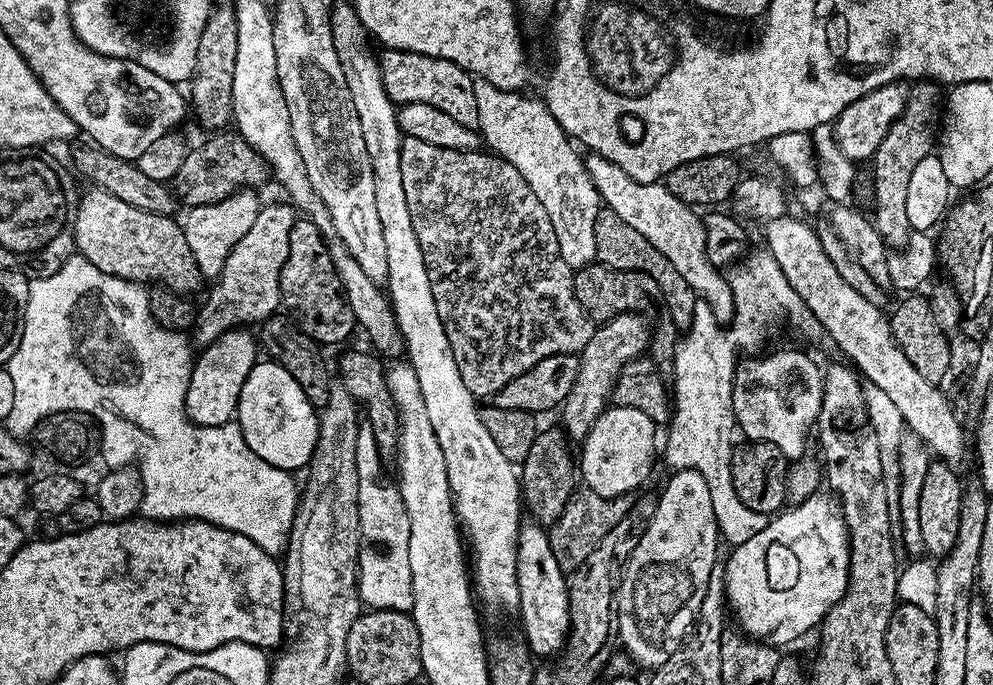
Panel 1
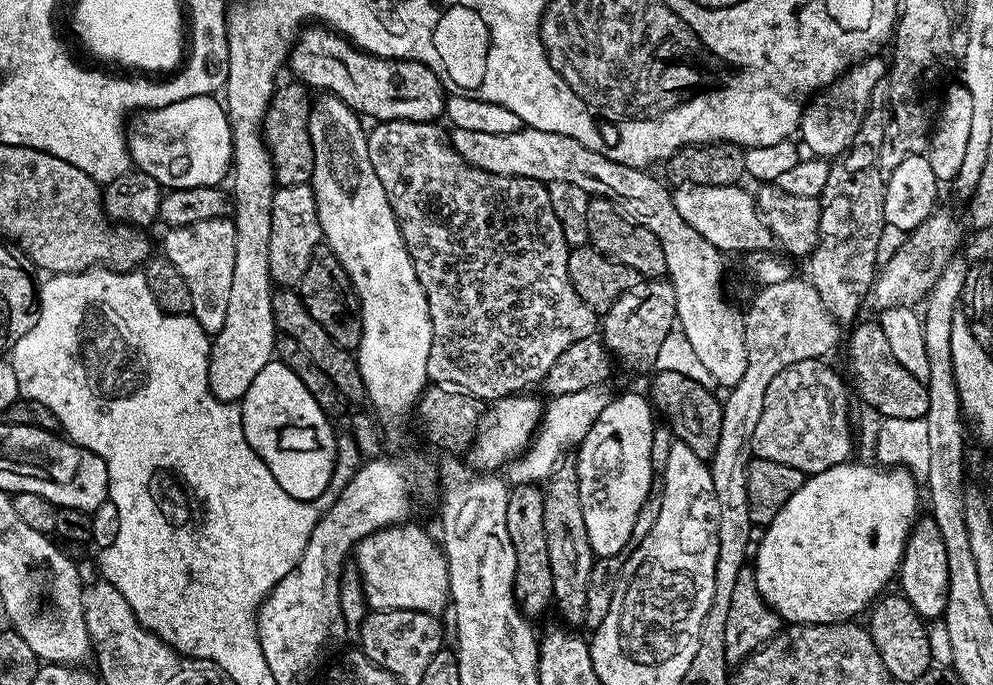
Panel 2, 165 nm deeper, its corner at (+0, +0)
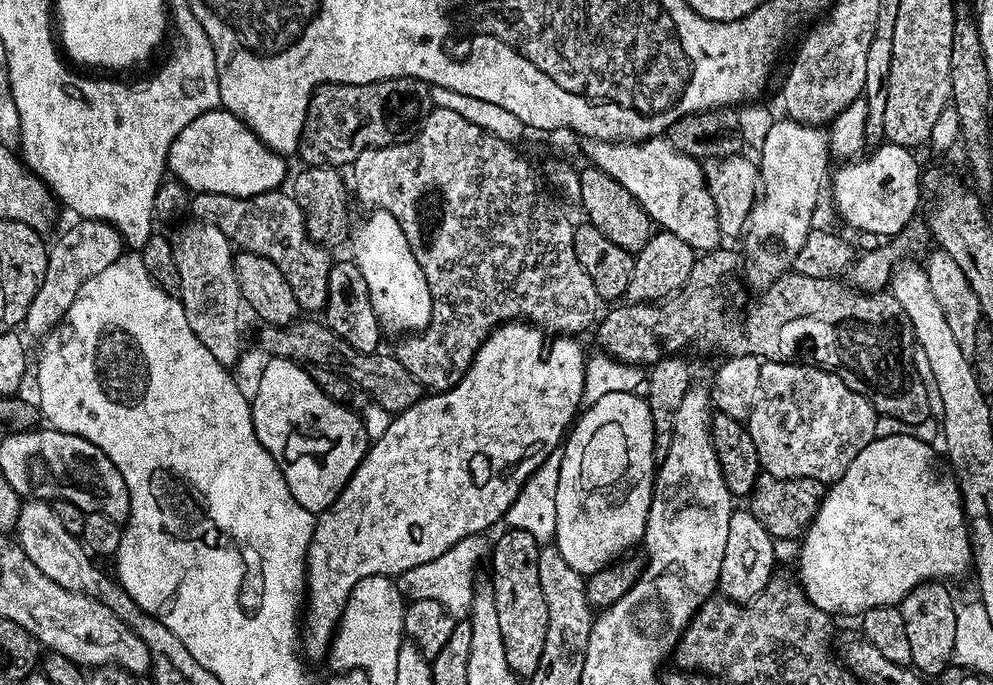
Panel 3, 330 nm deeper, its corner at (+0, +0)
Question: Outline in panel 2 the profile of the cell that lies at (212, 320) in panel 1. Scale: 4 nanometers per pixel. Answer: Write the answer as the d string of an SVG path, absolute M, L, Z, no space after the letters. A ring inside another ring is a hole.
M311 183L302 186L277 187L272 195L272 229L270 230L270 274L273 285L295 289L314 250L321 247L324 231L318 220L318 202Z

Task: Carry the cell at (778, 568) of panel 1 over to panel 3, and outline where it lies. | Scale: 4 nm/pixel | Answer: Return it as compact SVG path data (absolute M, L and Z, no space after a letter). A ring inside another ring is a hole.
M915 434L906 436L882 436L871 440L850 462L850 466L840 477L832 481L830 487L824 493L824 499L820 501L820 509L816 512L815 518L804 532L800 544L800 572L798 579L801 588L804 589L804 596L818 610L829 614L841 612L844 616L856 616L868 612L878 606L896 606L903 600L910 590L914 590L919 584L925 582L948 582L951 576L960 576L964 571L973 567L972 558L972 537L968 535L968 526L964 518L964 503L960 497L960 491L956 485L956 477L953 476L951 468L942 459L941 453L931 448L924 440L919 440Z

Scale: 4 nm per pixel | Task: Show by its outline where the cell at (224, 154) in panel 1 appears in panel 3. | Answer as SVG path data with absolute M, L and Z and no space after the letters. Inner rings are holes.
M413 76L373 84L322 84L312 94L298 156L314 168L351 166L362 150L411 140L433 107L430 85Z

